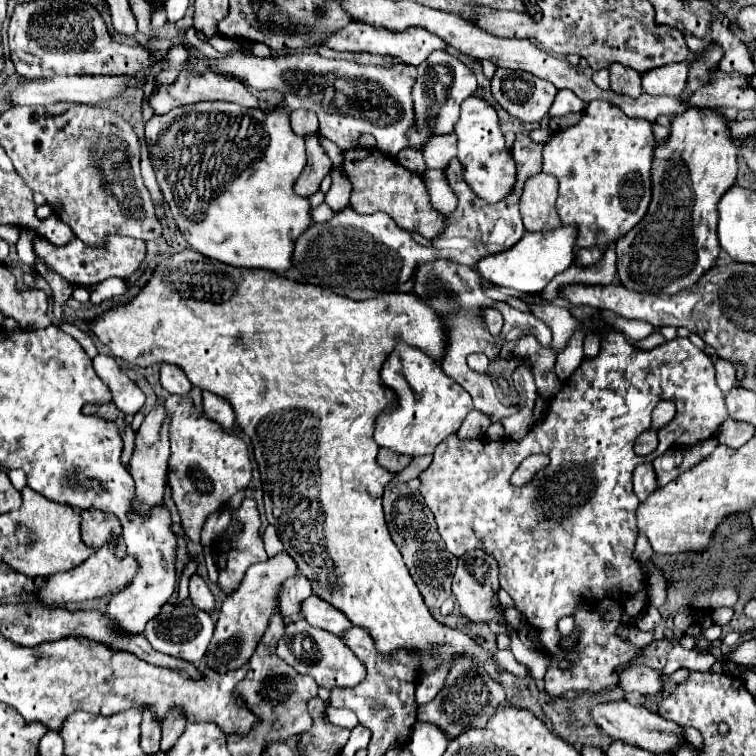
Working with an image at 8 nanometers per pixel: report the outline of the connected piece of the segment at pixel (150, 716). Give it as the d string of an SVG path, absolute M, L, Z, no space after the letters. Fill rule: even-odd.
M144 707L140 745L148 753L154 753L154 751L160 749L160 721L156 719L156 715L154 715L154 711L150 707Z

